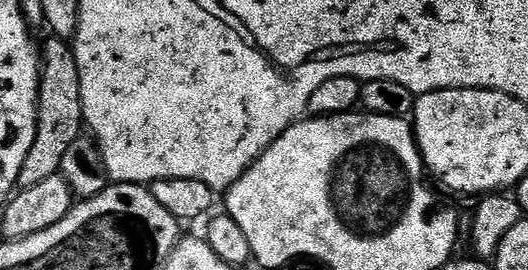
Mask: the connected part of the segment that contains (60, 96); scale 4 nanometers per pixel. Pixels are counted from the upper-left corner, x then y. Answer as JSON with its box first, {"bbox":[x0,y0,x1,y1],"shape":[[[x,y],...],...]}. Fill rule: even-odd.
{"bbox":[18,38,85,189],"shape":[[[48,38],[48,43],[45,42],[41,47],[41,66],[39,68],[39,120],[37,121],[37,133],[33,137],[33,145],[29,148],[29,153],[25,157],[25,162],[21,165],[21,173],[19,174],[18,186],[22,189],[33,189],[33,185],[38,185],[41,181],[46,181],[48,177],[53,177],[59,174],[61,169],[61,161],[65,157],[69,145],[73,145],[73,141],[77,141],[79,136],[84,134],[85,124],[83,121],[83,102],[81,101],[81,77],[77,73],[77,61],[75,60],[74,46],[66,39]]]}

